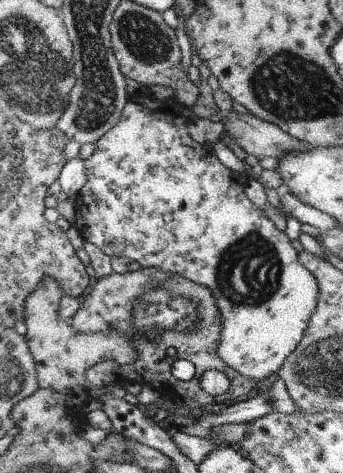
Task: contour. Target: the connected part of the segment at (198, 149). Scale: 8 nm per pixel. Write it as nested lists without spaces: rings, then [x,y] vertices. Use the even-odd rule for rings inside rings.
[[[134,94],[127,97],[127,102],[119,114],[117,124],[96,140],[95,150],[83,161],[87,181],[79,190],[78,195],[87,210],[85,226],[89,230],[79,230],[79,234],[87,242],[101,242],[95,246],[109,257],[126,256],[129,260],[137,262],[140,268],[159,268],[162,272],[171,272],[174,276],[179,274],[187,280],[207,287],[215,298],[215,304],[222,320],[217,356],[231,371],[237,372],[241,376],[247,376],[251,380],[263,380],[270,374],[275,374],[285,358],[299,344],[303,331],[307,328],[307,321],[317,304],[316,280],[297,260],[297,252],[290,246],[291,242],[283,230],[276,229],[273,223],[264,216],[263,211],[247,199],[243,193],[244,187],[237,182],[237,178],[233,176],[230,169],[221,165],[221,162],[215,157],[212,147],[209,144],[197,144],[194,140],[190,140],[186,124],[187,121],[183,119],[183,116],[175,114],[171,108],[162,106],[159,109],[157,100],[151,100],[147,96],[134,96]]]

